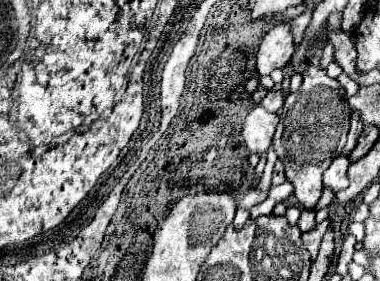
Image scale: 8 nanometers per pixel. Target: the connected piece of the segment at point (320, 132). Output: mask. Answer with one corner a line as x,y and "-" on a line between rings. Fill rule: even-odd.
309,66
303,72
301,88
285,98
279,126
273,138
273,148
285,164
285,176
295,188
293,196
305,210
315,210
323,192
321,176
329,168
329,164
343,152
349,132
349,116
351,108
345,100
345,90
337,80
329,78
327,72
317,66

